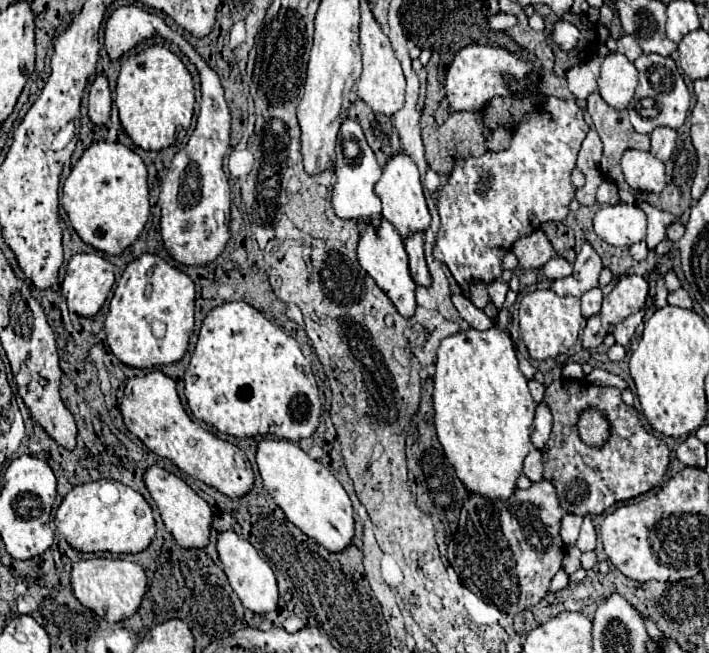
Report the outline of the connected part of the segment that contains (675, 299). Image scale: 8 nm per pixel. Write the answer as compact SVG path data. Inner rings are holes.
M683 288L671 292L667 300L669 300L671 306L679 306L679 308L687 308L687 310L691 308L691 298L689 298L689 294L687 294Z

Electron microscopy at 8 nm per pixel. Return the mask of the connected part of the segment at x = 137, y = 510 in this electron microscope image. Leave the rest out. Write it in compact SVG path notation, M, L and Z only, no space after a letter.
M95 480L75 486L55 514L59 534L79 552L137 554L155 536L155 520L147 500L133 488L115 480Z

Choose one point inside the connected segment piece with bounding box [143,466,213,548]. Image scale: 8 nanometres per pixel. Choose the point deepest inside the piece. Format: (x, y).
(187, 516)

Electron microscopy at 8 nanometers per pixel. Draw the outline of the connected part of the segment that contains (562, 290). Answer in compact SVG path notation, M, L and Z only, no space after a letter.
M585 242L573 264L573 274L563 280L555 280L551 288L559 296L581 296L587 290L599 286L599 276L601 276L603 268L605 266L603 266L601 256L593 250L593 246L589 242Z

